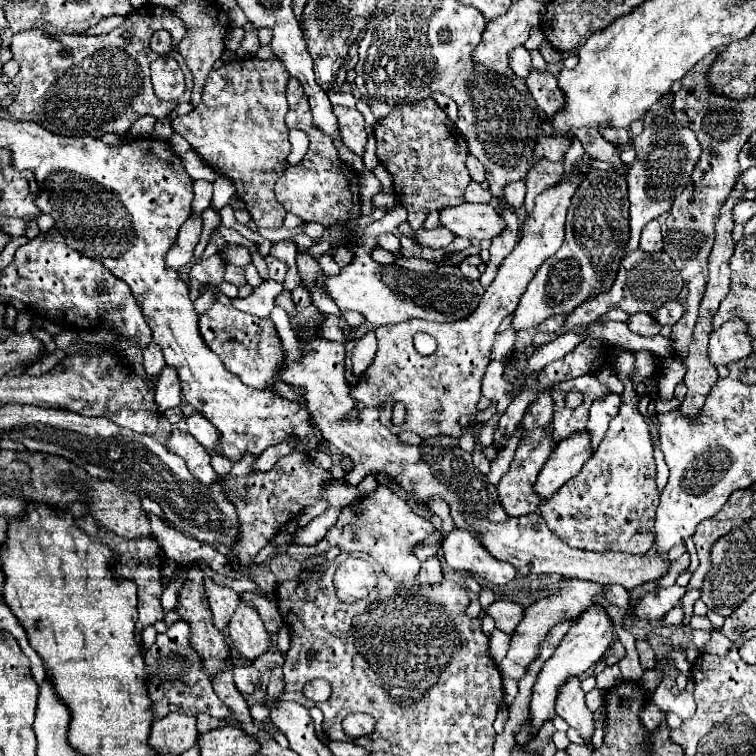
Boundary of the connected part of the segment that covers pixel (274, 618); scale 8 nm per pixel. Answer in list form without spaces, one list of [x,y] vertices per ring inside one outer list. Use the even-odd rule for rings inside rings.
[[[247,592],[247,594],[241,594],[241,598],[247,600],[247,602],[251,602],[251,604],[255,604],[261,620],[265,622],[267,632],[273,636],[273,634],[279,630],[281,622],[283,622],[283,620],[281,620],[281,614],[279,614],[279,610],[277,610],[275,600],[273,600],[273,602],[267,602],[263,596],[255,596],[255,594],[249,594],[249,592]]]

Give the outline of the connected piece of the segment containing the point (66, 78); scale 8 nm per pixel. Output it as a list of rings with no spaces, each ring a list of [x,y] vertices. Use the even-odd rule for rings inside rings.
[[[145,4],[143,8],[133,10],[127,20],[111,30],[109,34],[99,36],[49,36],[39,30],[25,30],[11,38],[13,58],[19,62],[19,72],[11,80],[17,86],[19,96],[7,108],[13,120],[31,120],[39,122],[53,134],[61,136],[93,136],[101,138],[107,132],[125,134],[131,124],[141,116],[167,118],[171,110],[187,102],[187,92],[173,102],[163,102],[155,96],[149,64],[157,60],[157,54],[149,48],[149,40],[157,30],[167,30],[173,38],[173,56],[183,74],[185,74],[185,90],[193,88],[191,70],[187,68],[183,56],[177,52],[177,44],[183,38],[183,20],[179,20],[173,10],[155,8],[153,4]],[[123,32],[131,32],[133,40],[125,42]],[[65,50],[71,50],[71,56],[63,56]]]

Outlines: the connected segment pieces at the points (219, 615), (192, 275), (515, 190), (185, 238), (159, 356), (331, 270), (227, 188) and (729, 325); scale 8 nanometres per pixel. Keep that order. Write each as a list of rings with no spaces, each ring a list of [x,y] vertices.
[[[207,578],[207,598],[211,604],[215,628],[225,630],[235,604],[239,604],[239,594],[235,594],[231,588],[223,588],[223,586],[215,584],[211,578]]]
[[[219,254],[201,260],[199,264],[195,264],[189,272],[189,284],[195,286],[195,290],[199,288],[199,284],[215,284],[218,286],[223,282],[225,274],[225,262],[221,260]]]
[[[517,180],[517,182],[511,182],[505,186],[505,200],[513,208],[521,208],[523,198],[525,198],[525,180]]]
[[[195,214],[183,224],[175,244],[171,246],[171,250],[165,256],[167,268],[179,270],[181,266],[185,266],[191,260],[193,250],[195,250],[197,240],[199,240],[199,234],[201,234],[201,226],[203,226],[203,220],[199,216],[195,216]]]
[[[147,344],[147,348],[143,348],[143,366],[145,366],[145,372],[155,380],[157,374],[163,370],[165,366],[165,358],[163,358],[163,352],[159,348],[159,344]]]
[[[325,254],[325,256],[317,258],[317,262],[319,262],[319,266],[323,268],[323,272],[329,274],[329,276],[337,276],[337,274],[341,272],[341,268],[335,264],[335,260],[331,258],[331,254]]]
[[[217,176],[217,180],[213,182],[213,202],[211,202],[211,208],[215,212],[219,212],[219,208],[229,204],[229,198],[233,194],[235,194],[235,186],[231,184],[231,180],[227,176]]]
[[[739,318],[725,322],[719,330],[711,334],[709,356],[713,364],[727,366],[729,362],[743,360],[743,356],[751,354],[753,338],[747,334],[747,324]]]

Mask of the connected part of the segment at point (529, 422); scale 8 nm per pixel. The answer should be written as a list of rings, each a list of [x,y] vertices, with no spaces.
[[[549,390],[539,392],[537,402],[533,402],[527,412],[525,412],[525,434],[523,434],[523,444],[519,444],[519,450],[515,454],[515,460],[511,462],[511,468],[503,474],[503,478],[497,484],[497,494],[503,510],[507,516],[523,516],[527,512],[535,512],[539,508],[539,498],[533,492],[533,484],[537,480],[539,470],[547,462],[551,450],[553,450],[553,440],[551,440],[551,412],[553,412],[553,400]]]

